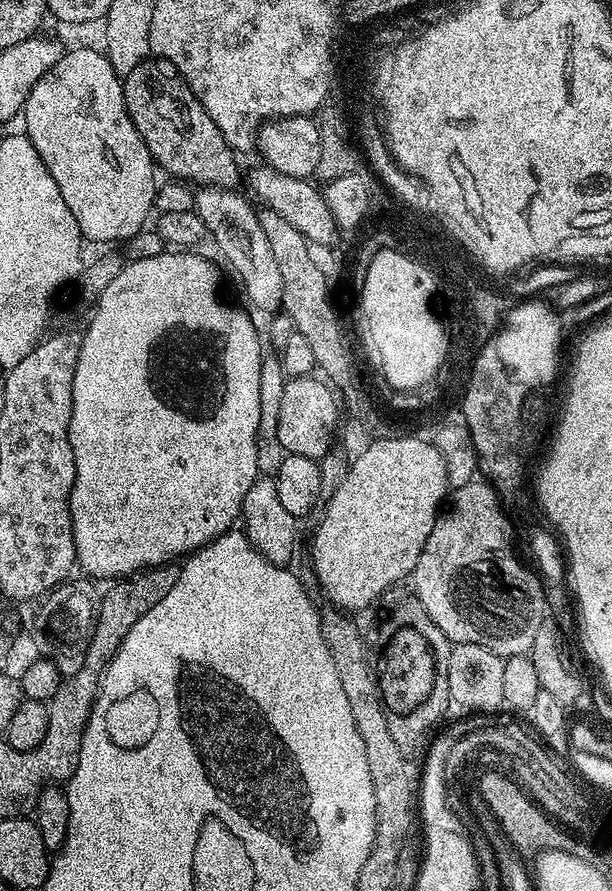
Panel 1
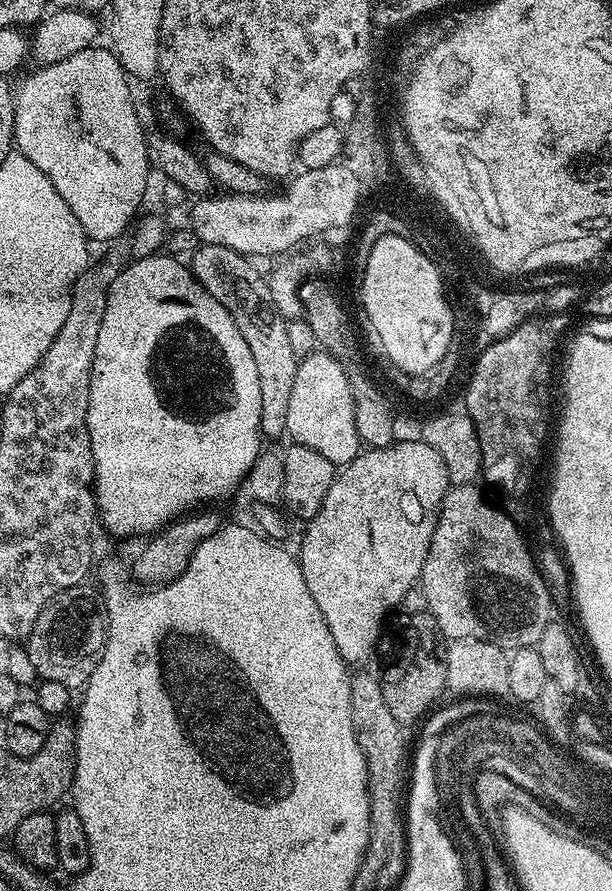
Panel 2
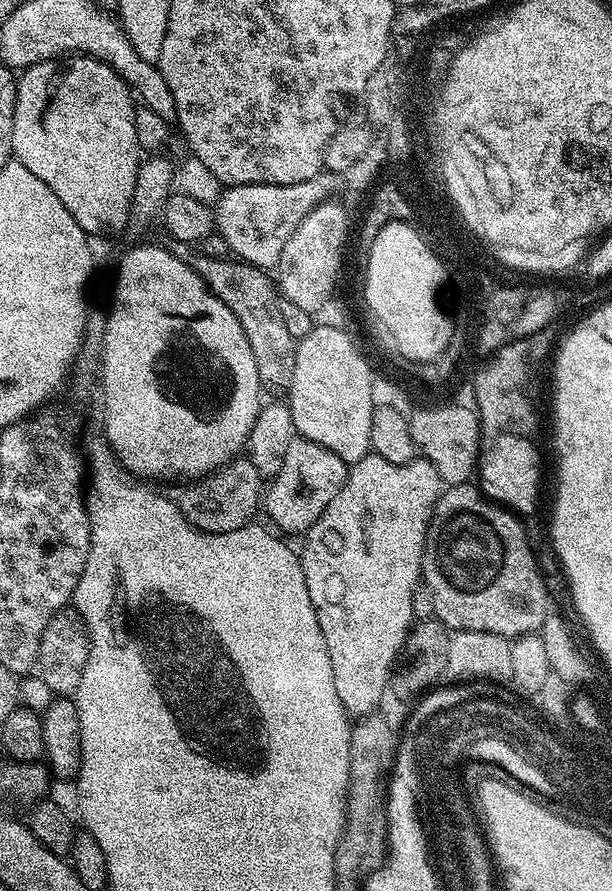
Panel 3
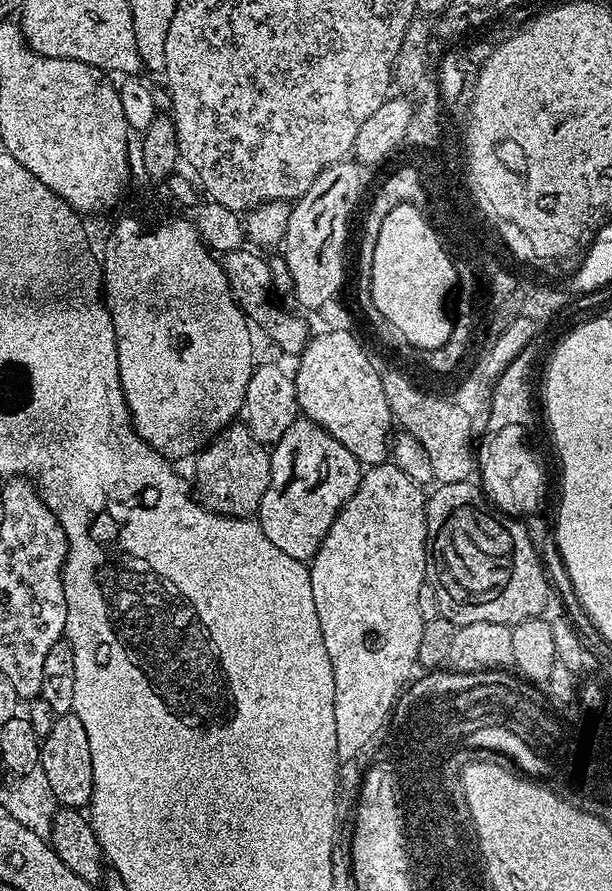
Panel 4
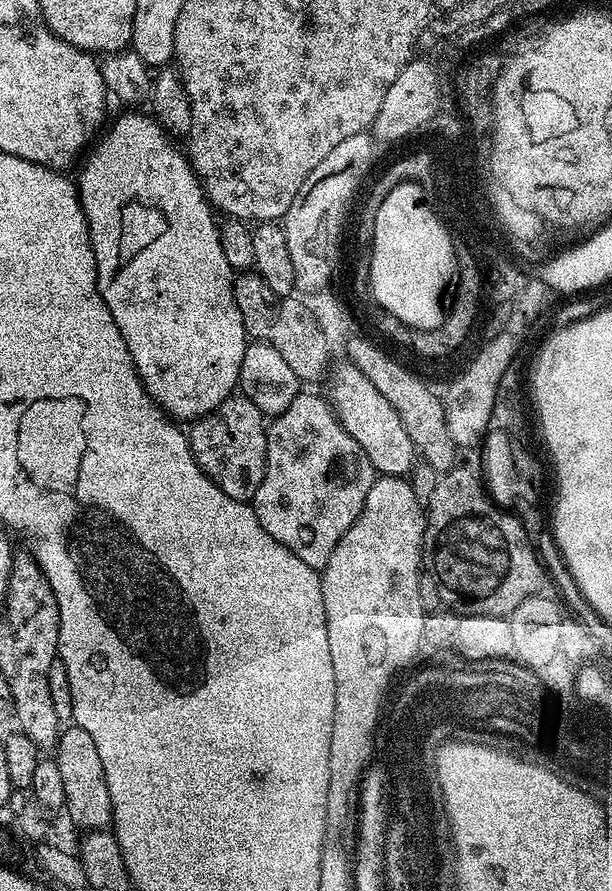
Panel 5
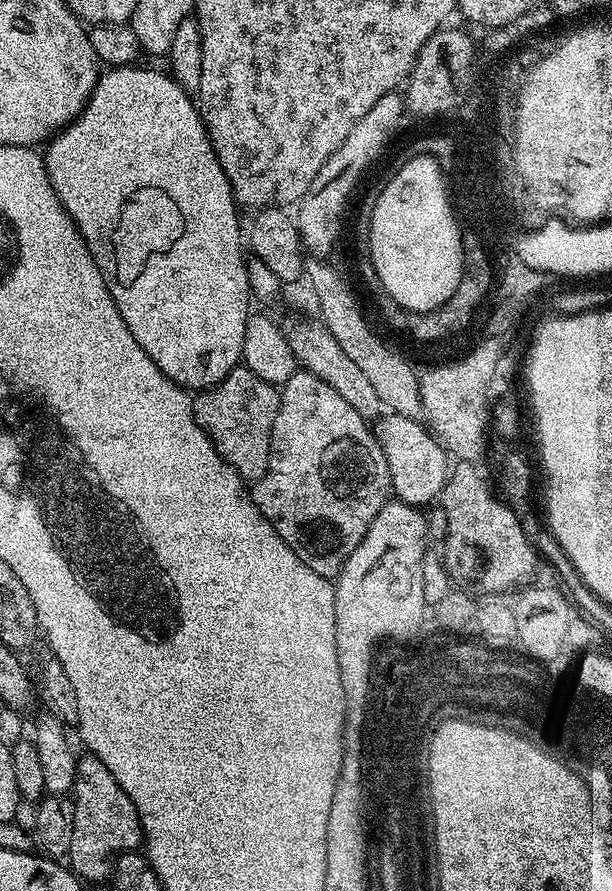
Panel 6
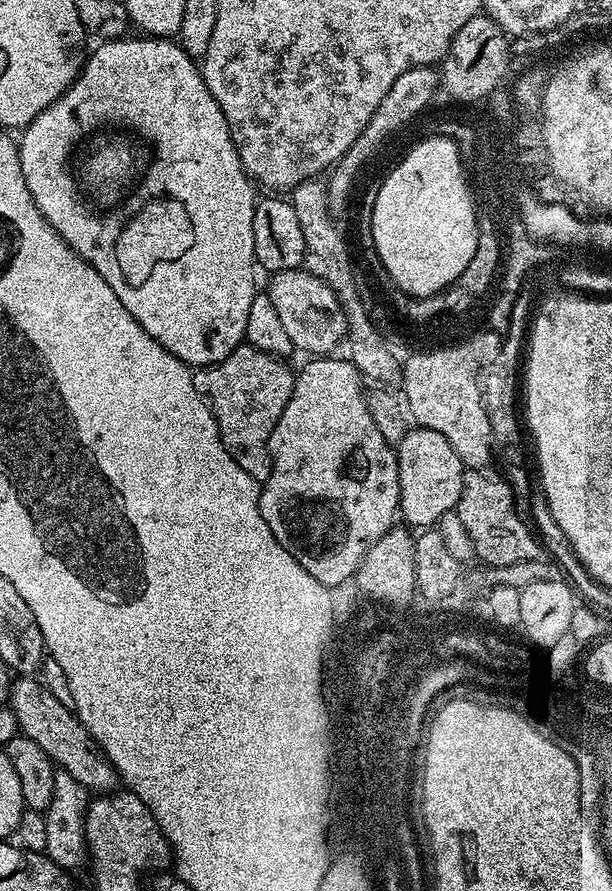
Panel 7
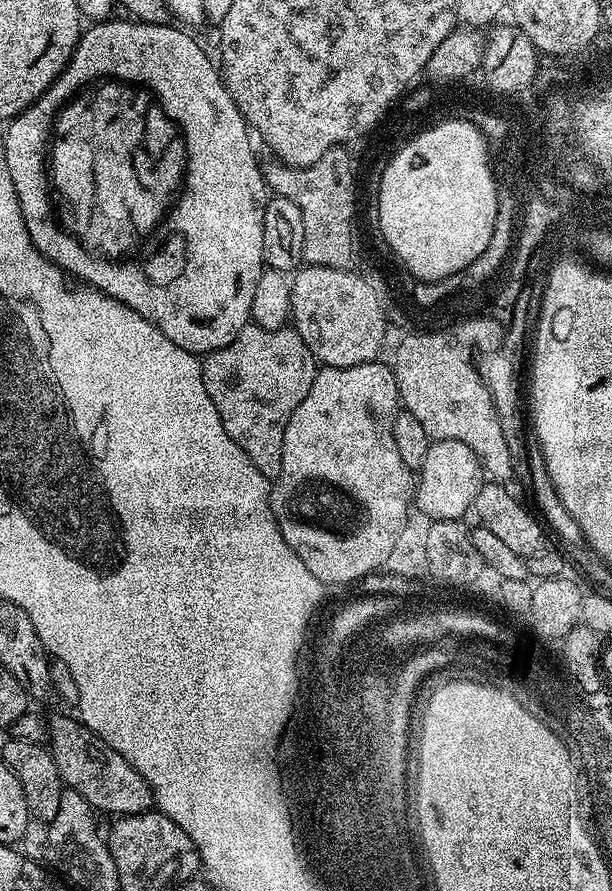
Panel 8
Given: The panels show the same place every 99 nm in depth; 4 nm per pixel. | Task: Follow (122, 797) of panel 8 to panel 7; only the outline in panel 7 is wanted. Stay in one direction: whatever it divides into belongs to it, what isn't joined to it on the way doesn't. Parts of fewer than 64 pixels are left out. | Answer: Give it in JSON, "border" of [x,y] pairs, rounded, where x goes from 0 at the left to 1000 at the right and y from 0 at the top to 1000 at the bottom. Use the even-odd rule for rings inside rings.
{"border":[[[26,761],[20,765],[16,793],[28,806],[31,820],[42,828],[62,833],[93,863],[103,863],[124,873],[145,890],[181,890],[193,880],[190,861],[170,851],[170,845],[145,826],[141,815],[134,815],[123,798],[101,792],[101,788],[95,788],[95,783],[88,783],[88,779],[82,779],[78,771],[64,762],[52,762],[59,761]]]}

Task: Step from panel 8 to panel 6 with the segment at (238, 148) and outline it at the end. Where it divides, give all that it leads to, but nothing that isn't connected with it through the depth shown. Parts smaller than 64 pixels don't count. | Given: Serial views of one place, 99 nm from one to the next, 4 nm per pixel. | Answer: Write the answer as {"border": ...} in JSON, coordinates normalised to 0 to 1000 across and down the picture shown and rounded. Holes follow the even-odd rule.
{"border":[[[227,74],[178,75],[165,80],[157,91],[150,109],[137,122],[124,129],[116,139],[100,144],[83,157],[77,158],[69,171],[72,191],[78,194],[78,203],[95,218],[111,244],[121,248],[124,256],[134,263],[212,375],[219,375],[219,384],[255,407],[284,430],[302,438],[332,438],[348,435],[369,420],[387,413],[395,404],[395,384],[402,375],[402,361],[408,354],[405,337],[408,324],[404,314],[402,283],[392,279],[395,274],[395,256],[386,244],[389,230],[379,218],[379,210],[353,176],[353,169],[333,144],[333,135],[327,130],[325,120],[315,109],[291,97],[273,80],[260,81],[255,76],[225,76]]]}

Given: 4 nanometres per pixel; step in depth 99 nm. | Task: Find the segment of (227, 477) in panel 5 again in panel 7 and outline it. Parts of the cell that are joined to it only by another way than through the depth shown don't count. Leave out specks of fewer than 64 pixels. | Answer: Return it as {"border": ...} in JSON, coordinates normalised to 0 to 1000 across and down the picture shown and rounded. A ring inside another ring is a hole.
{"border":[[[404,384],[391,386],[368,404],[343,409],[340,422],[356,435],[350,444],[350,469],[359,485],[359,492],[386,507],[392,521],[404,525],[405,532],[420,541],[438,539],[444,526],[444,511],[438,505],[440,489],[454,478],[467,451],[480,438],[484,423],[479,414],[471,414],[462,403],[422,393]]]}

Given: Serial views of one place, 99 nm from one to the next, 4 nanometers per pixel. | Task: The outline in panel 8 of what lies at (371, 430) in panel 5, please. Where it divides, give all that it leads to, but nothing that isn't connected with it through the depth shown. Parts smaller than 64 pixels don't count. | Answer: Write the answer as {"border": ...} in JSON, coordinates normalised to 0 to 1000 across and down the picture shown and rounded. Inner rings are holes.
{"border":[[[714,494],[703,498],[694,517],[683,526],[676,539],[676,561],[701,579],[745,579],[747,576],[760,576],[776,567],[786,542],[784,515],[761,501],[761,496]]]}

